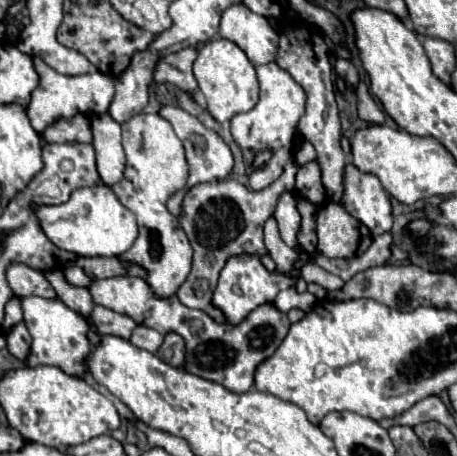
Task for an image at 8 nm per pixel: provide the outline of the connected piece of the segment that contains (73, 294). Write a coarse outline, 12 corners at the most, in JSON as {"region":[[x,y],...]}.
{"region":[[44,271],[70,309],[90,315],[94,303],[88,289],[70,285],[62,271]]}

